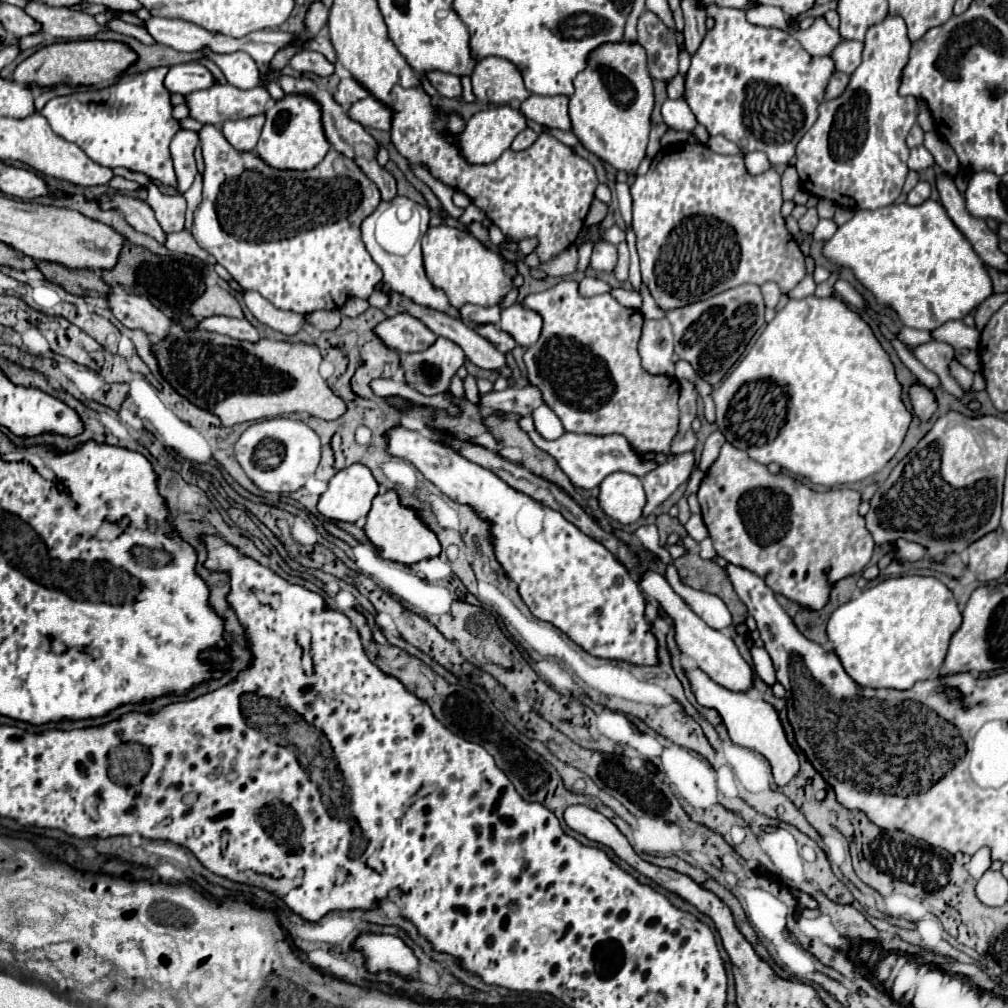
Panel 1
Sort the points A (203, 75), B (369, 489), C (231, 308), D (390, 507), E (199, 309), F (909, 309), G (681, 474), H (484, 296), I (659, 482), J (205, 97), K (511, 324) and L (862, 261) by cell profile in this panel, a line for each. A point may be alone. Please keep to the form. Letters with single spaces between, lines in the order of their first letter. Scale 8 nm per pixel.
A
B
C E
D
F L
G I
H
J
K

